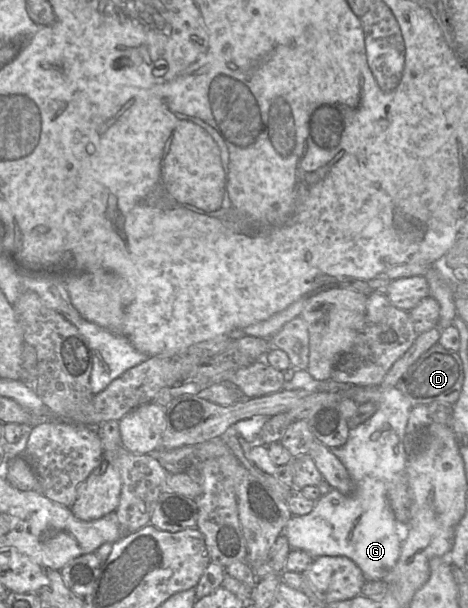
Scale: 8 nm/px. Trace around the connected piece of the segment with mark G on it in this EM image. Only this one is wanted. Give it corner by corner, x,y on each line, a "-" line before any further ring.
352,386
350,399
358,405
367,402
375,402
378,405
375,414
364,423
350,429
348,439
343,446
329,448
348,470
355,483
355,491
351,495
344,495
333,489
326,496
321,496
309,514
292,516
282,534
287,537
292,550
303,550
313,558
345,556
361,569
366,582
379,581
383,580
396,565
400,556
401,545
406,539
407,525
396,520
387,494
390,483
406,469
407,452
404,446
404,437
413,406
397,387

